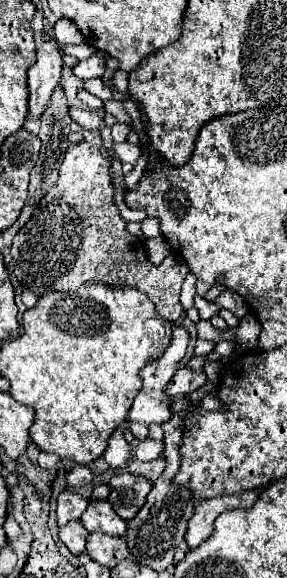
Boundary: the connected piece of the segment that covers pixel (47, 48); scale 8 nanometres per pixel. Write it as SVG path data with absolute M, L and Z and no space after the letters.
M41 35L37 43L37 61L27 71L29 81L29 119L41 117L45 111L45 105L49 103L49 97L53 89L59 85L61 79L61 49L55 41Z

